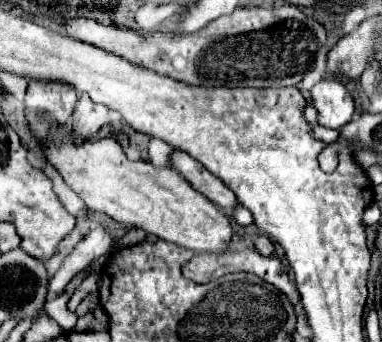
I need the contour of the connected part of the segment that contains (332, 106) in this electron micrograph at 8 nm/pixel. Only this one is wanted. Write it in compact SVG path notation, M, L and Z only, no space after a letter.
M327 76L317 82L311 88L311 98L319 112L321 126L343 128L353 118L353 96L335 76Z

